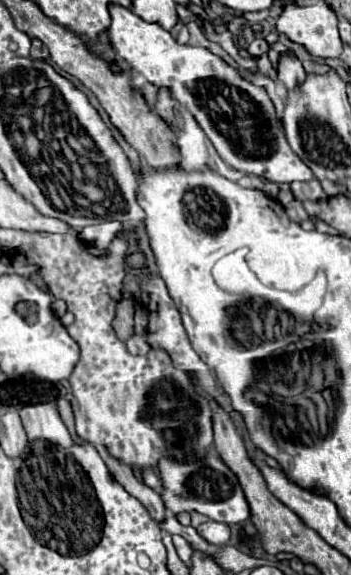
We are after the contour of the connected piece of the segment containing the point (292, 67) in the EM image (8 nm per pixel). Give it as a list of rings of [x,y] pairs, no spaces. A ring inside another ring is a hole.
[[[280,57],[280,67],[278,67],[278,81],[284,83],[288,91],[298,87],[298,83],[306,81],[306,71],[302,69],[302,63],[296,57]]]

